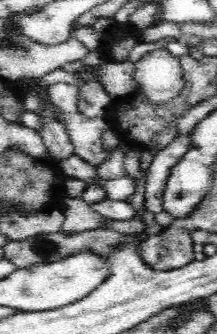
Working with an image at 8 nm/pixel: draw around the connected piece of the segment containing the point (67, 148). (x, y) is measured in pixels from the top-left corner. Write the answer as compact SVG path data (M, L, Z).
M38 116L40 116L40 122L43 123L42 130L38 133L43 140L43 145L54 156L53 164L74 155L74 145L65 126L51 117Z

